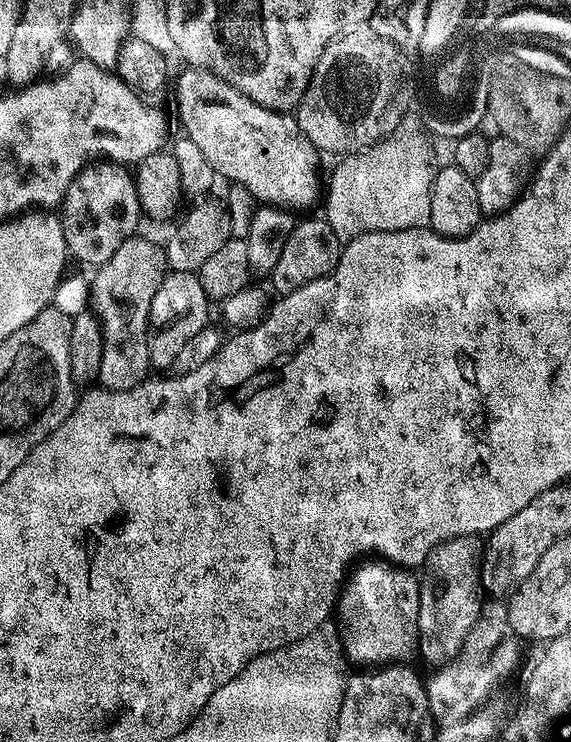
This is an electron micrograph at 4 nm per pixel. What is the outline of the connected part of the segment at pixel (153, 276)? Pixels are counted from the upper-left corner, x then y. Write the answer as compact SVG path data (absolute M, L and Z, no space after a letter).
M143 235L130 237L118 250L114 250L110 262L99 265L95 269L96 277L90 280L90 308L100 323L104 349L102 350L102 366L98 377L99 387L108 389L109 393L122 394L143 380L149 379L150 365L148 362L148 319L150 318L150 302L154 302L154 293L162 286L162 278L167 276L168 254L152 240L143 240Z

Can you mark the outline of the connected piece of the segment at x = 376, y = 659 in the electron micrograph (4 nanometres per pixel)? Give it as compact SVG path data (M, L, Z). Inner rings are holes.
M376 562L380 564L364 564L360 568L360 600L344 600L335 605L335 615L340 615L340 633L338 639L342 645L343 655L346 657L347 663L364 664L360 666L388 666L393 662L404 662L411 652L415 653L418 648L418 629L416 623L418 622L418 602L420 601L420 585L419 579L415 580L412 577L413 573L403 566L397 566L391 562Z

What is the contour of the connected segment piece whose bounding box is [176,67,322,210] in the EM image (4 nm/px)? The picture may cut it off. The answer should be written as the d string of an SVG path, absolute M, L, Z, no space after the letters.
M189 67L184 71L188 72L182 73L176 80L176 106L180 124L184 127L183 135L198 145L198 150L202 150L206 162L210 162L217 177L224 179L225 176L225 181L246 186L246 190L250 190L250 194L261 205L273 208L308 208L316 199L316 203L321 199L322 176L320 180L320 172L316 169L321 157L310 138L302 134L295 115L271 112L268 108L258 106L203 68Z

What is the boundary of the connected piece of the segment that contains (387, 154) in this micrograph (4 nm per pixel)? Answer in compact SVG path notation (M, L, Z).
M410 115L404 116L389 136L372 147L343 157L332 177L329 180L327 177L326 195L322 200L323 219L342 242L371 232L427 228L430 225L430 190L436 170L394 170L394 134L398 134L400 148L406 146L406 156L434 160L433 138L421 131L419 119Z

